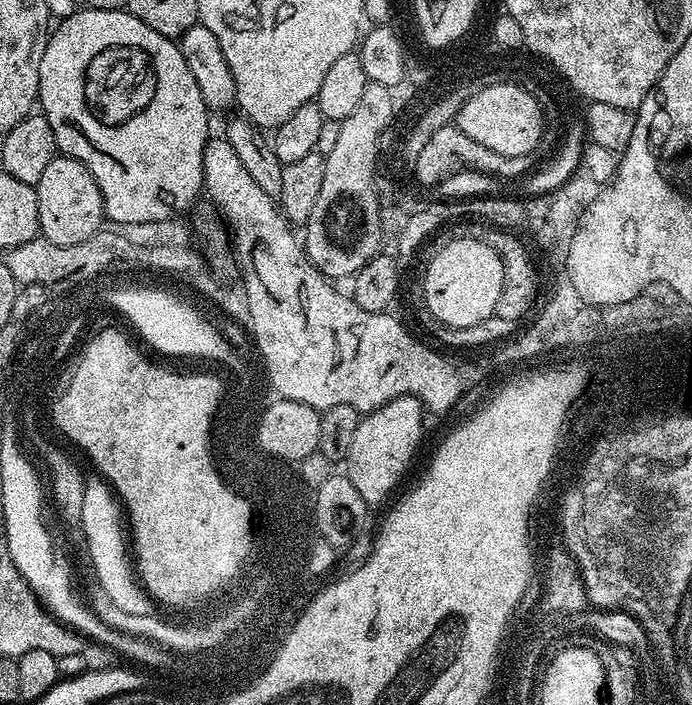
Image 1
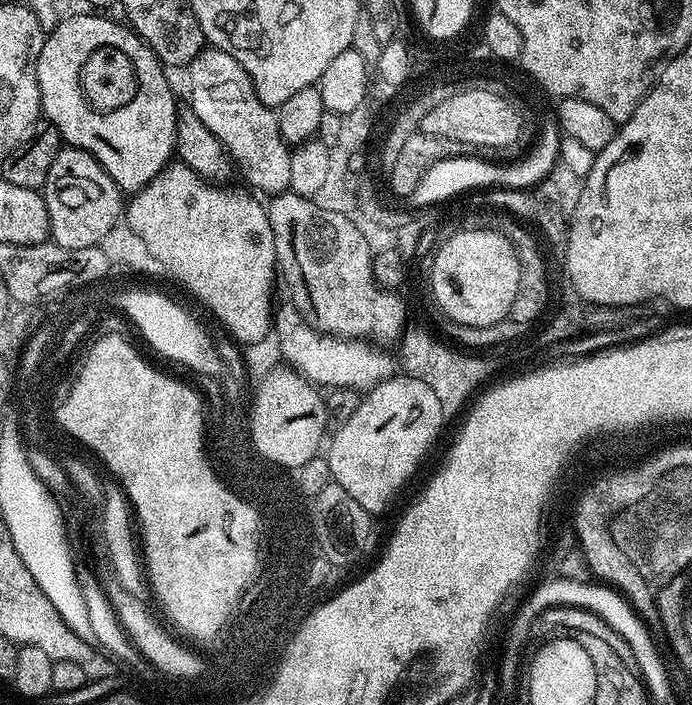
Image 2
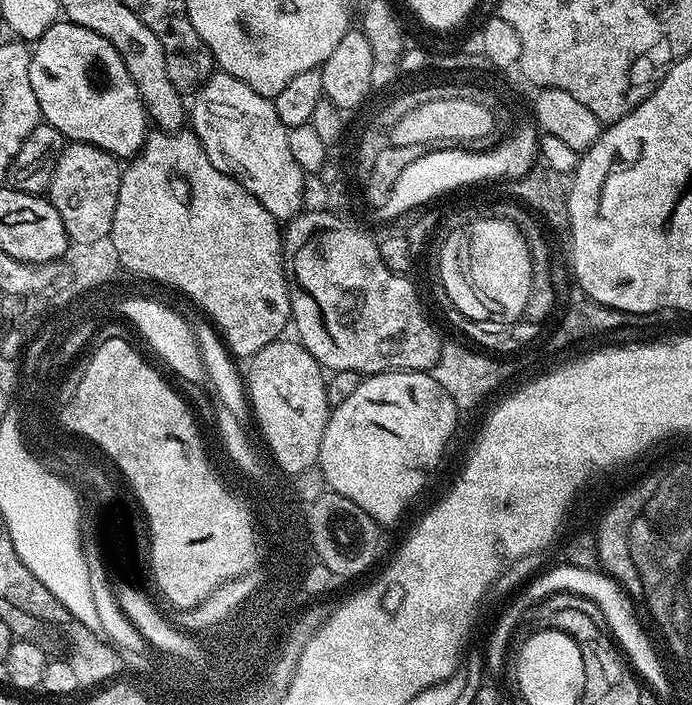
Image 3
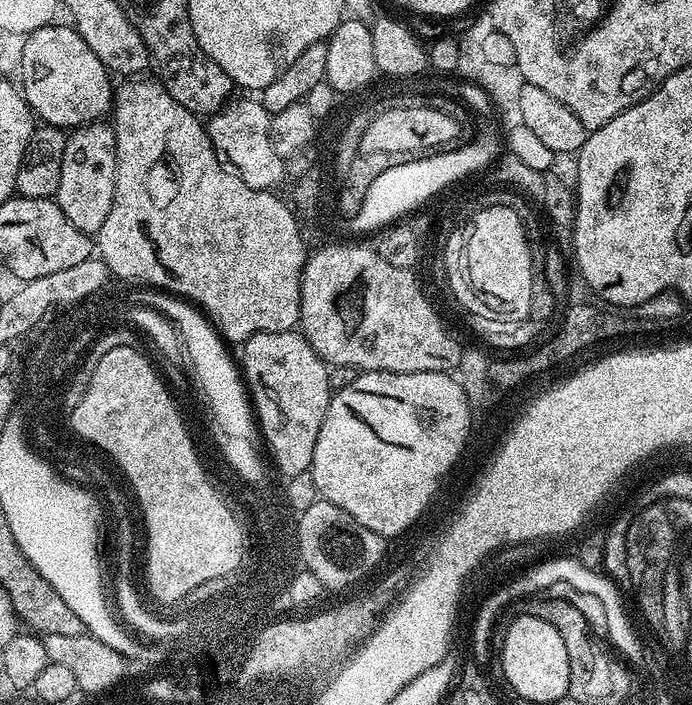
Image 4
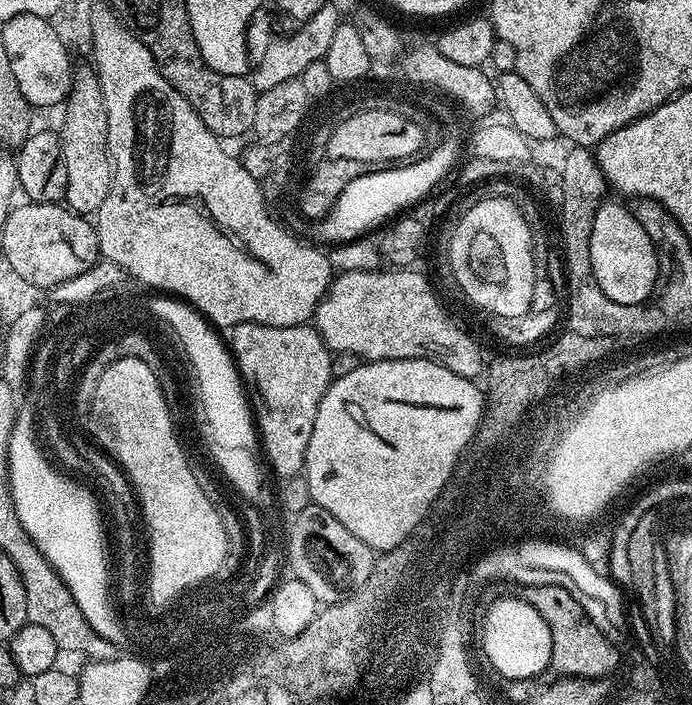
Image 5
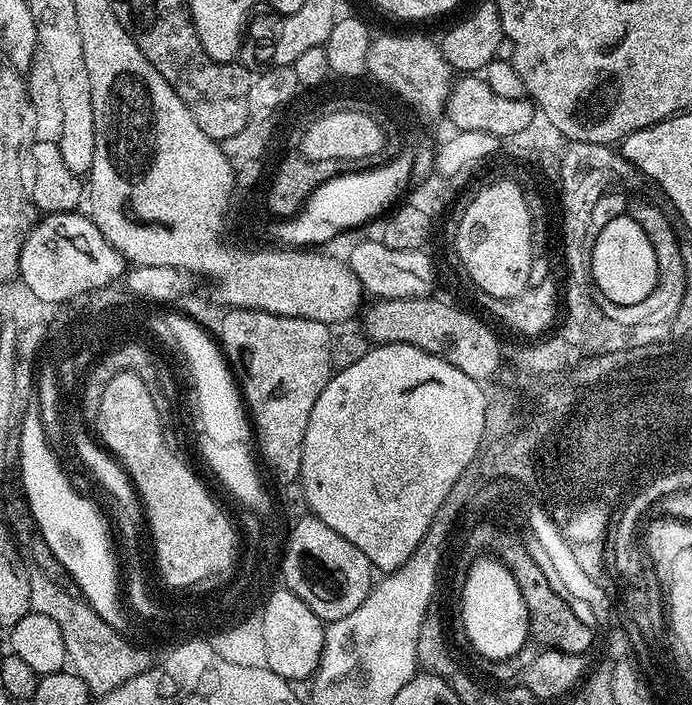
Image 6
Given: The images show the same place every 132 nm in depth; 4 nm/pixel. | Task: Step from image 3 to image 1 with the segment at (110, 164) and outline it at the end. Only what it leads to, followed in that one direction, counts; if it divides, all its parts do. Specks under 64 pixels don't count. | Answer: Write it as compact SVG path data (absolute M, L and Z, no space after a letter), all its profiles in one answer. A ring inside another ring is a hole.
M56 155L34 187L40 215L39 235L43 239L57 246L74 246L101 231L103 224L100 223L106 220L102 190L98 190L94 174L90 174L90 170L86 170L86 166L73 156Z

